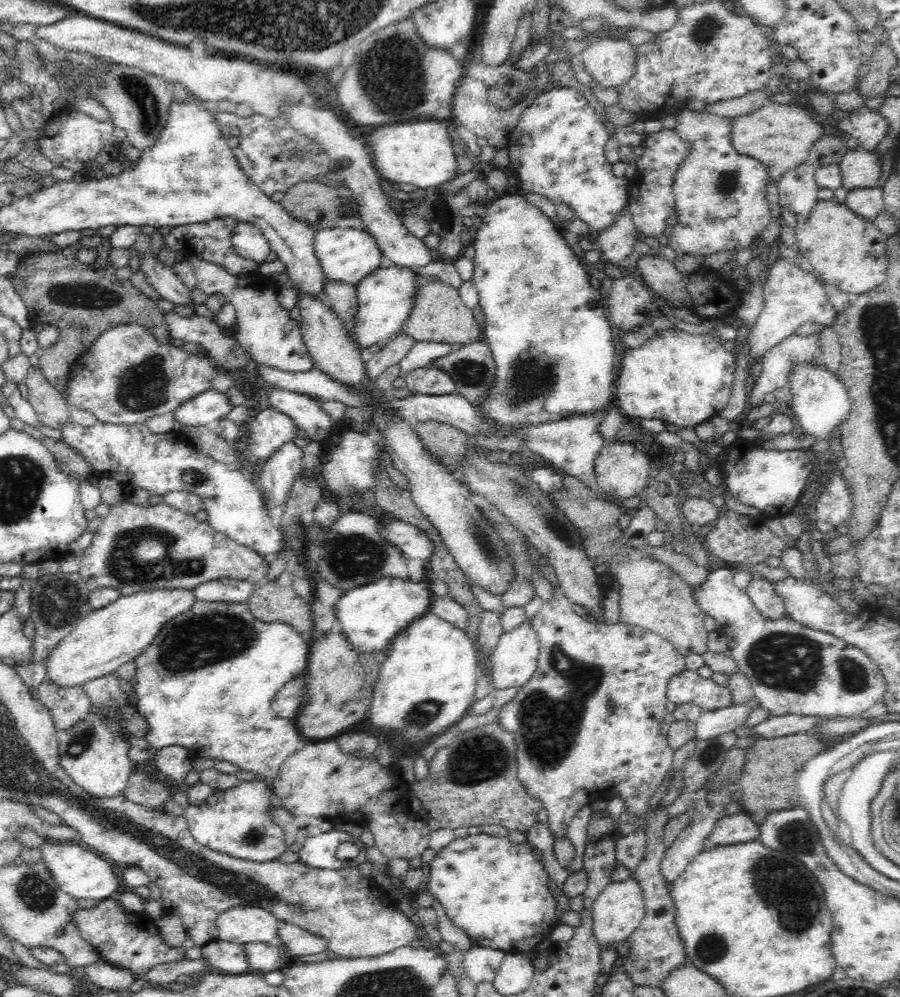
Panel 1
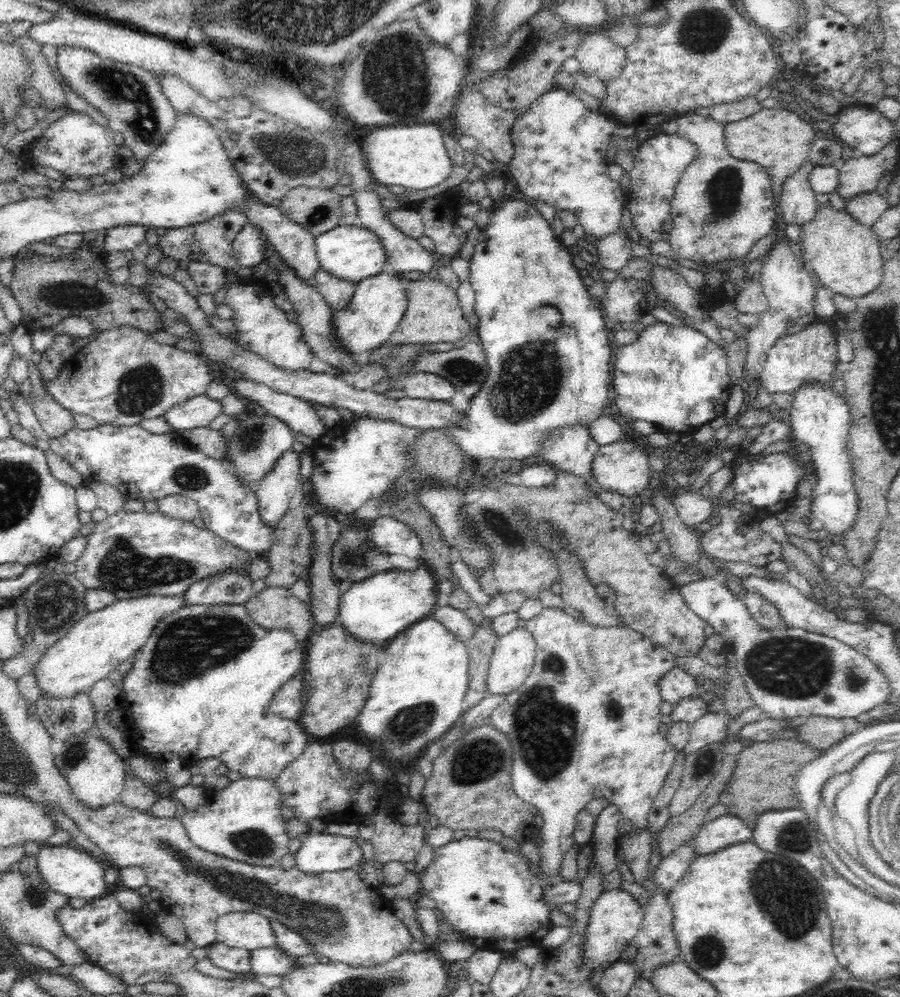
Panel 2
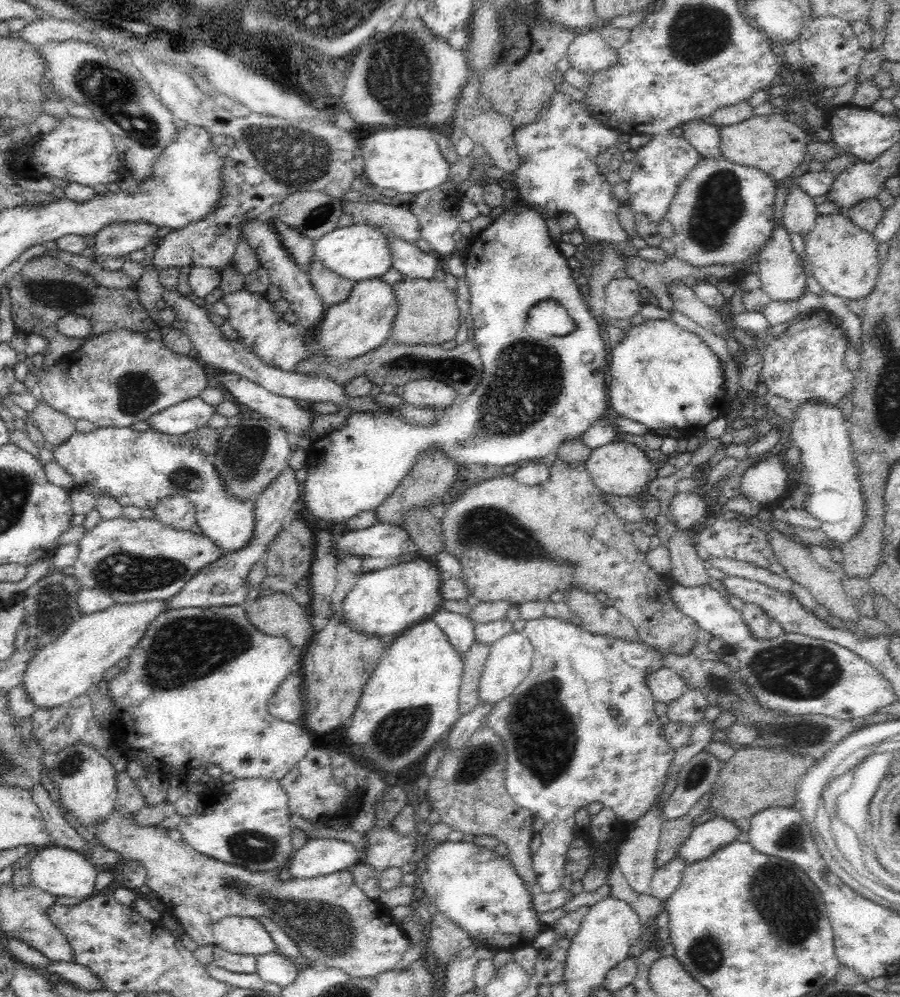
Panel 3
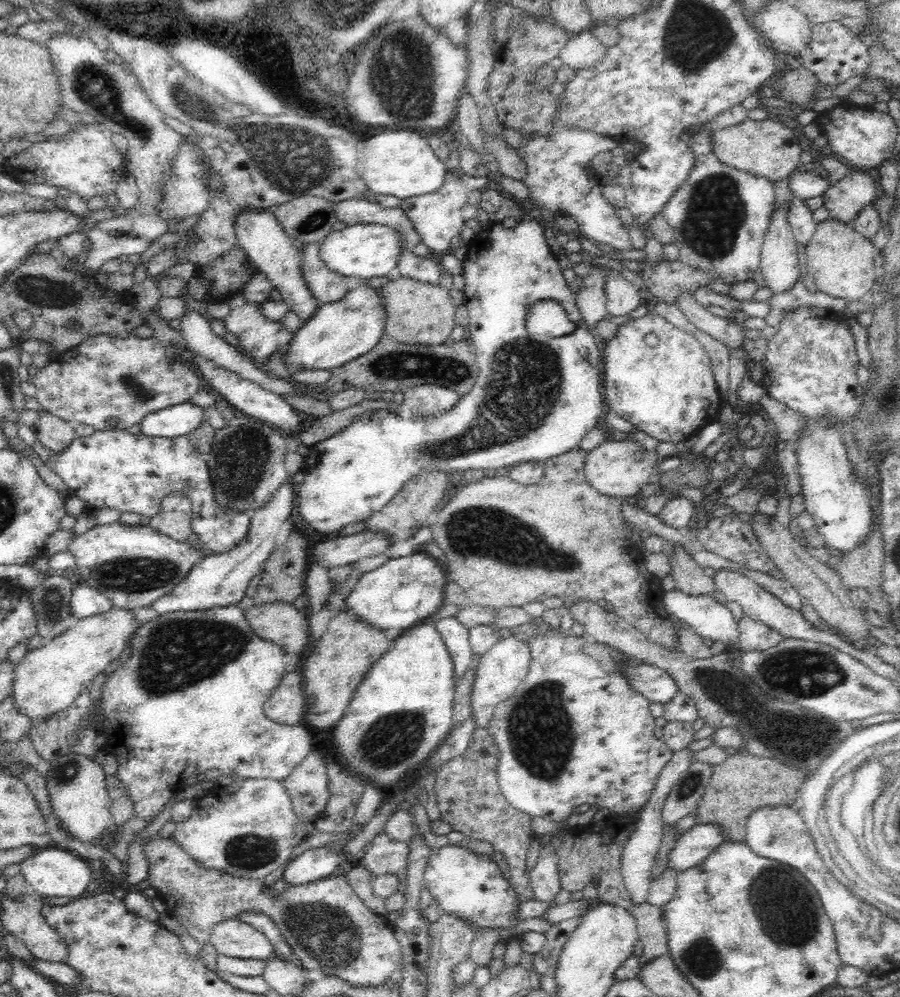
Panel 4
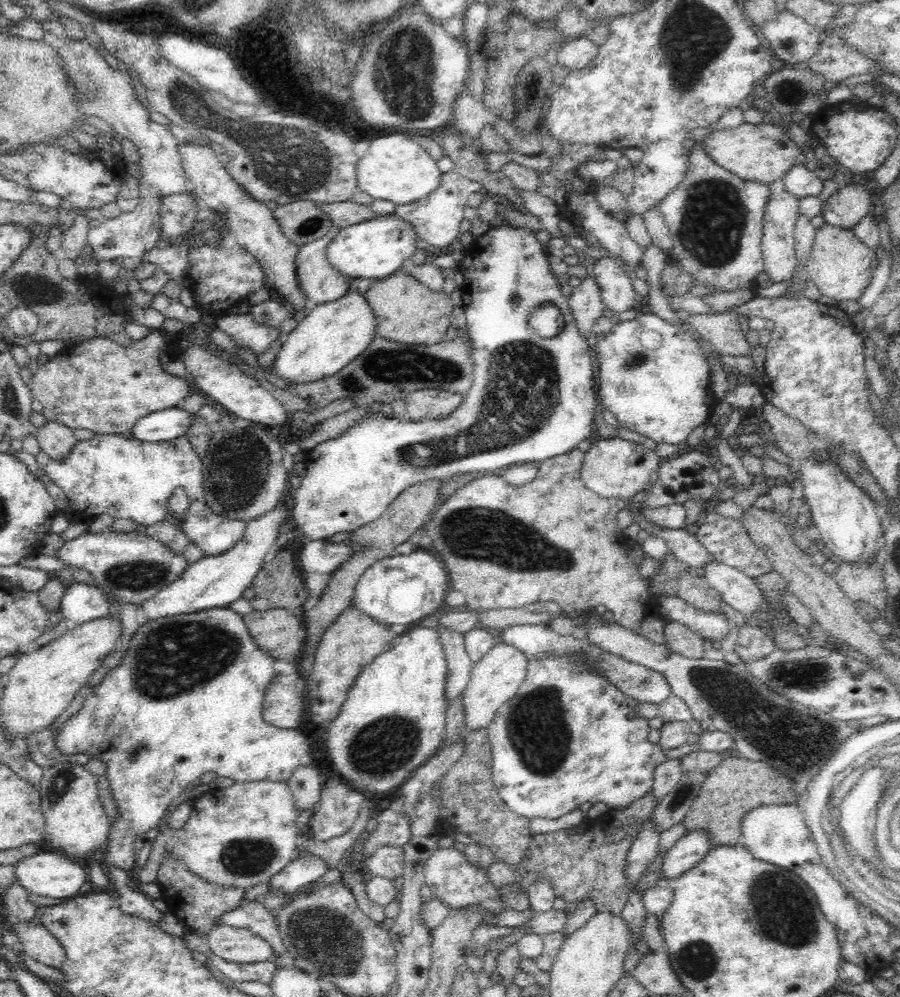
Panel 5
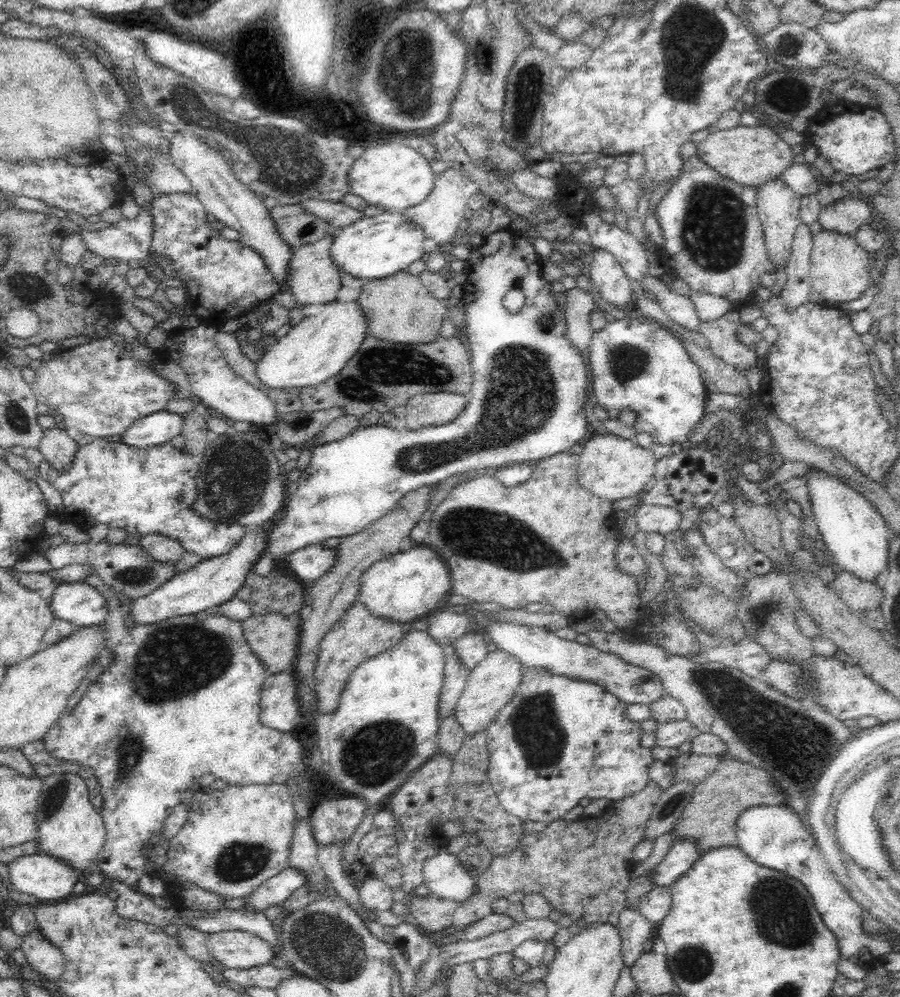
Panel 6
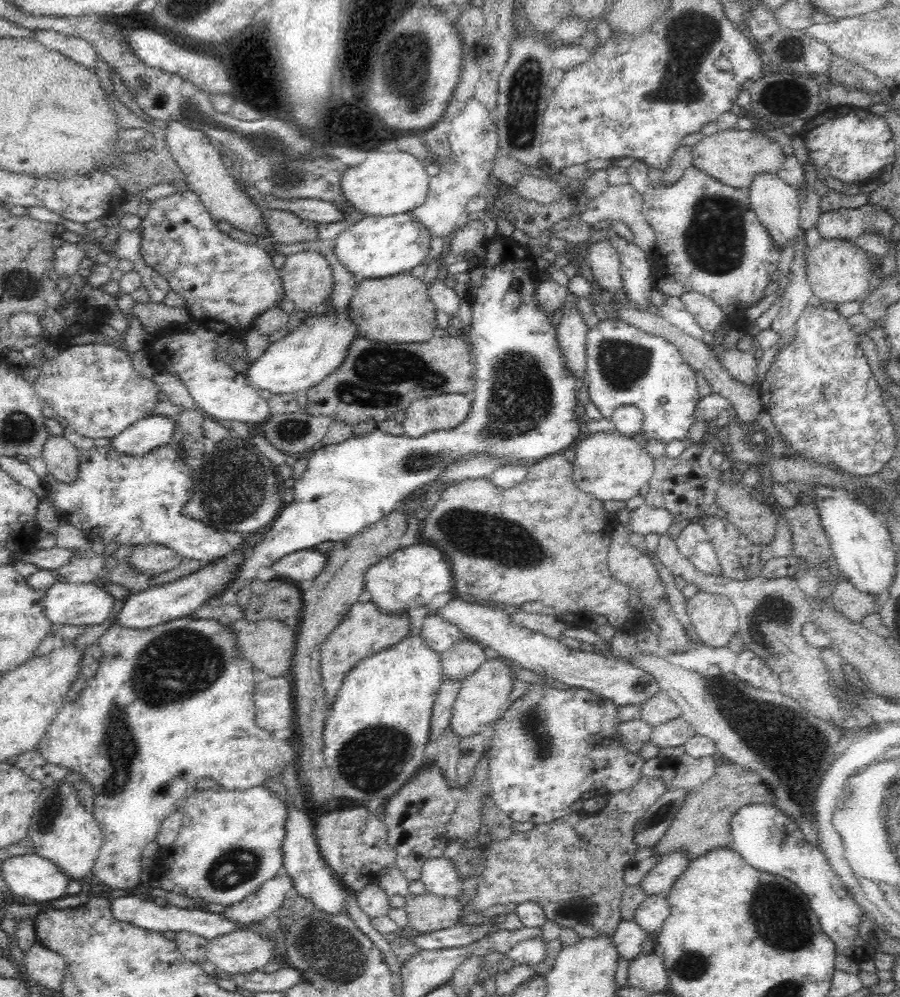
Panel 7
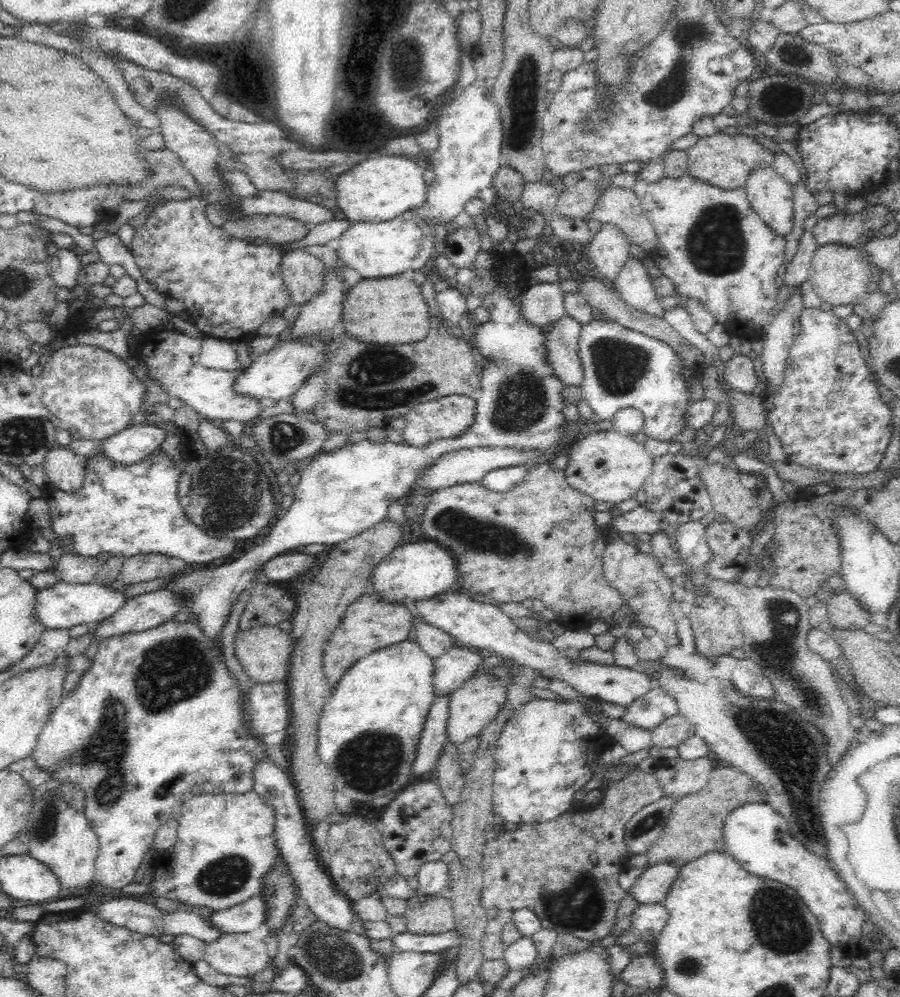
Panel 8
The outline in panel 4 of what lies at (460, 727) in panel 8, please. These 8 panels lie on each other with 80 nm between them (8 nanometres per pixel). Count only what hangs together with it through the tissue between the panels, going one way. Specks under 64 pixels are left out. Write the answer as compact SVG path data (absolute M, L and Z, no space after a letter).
M513 636L500 639L480 657L471 696L471 716L477 729L486 728L492 720L494 708L514 695L518 686L525 680L530 663L531 648Z

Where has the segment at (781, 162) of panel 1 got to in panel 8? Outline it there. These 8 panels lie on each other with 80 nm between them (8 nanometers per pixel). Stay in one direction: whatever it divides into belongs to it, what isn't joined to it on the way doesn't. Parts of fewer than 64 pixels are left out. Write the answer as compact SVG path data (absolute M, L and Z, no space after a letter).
M720 134L699 138L686 150L687 174L724 190L734 190L746 184L748 175L757 166L771 166L775 153L755 142L755 138L744 134Z

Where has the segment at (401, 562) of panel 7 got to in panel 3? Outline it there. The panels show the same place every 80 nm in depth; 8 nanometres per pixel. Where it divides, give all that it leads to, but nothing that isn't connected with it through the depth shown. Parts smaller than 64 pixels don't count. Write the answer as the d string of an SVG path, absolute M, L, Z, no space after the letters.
M415 556L412 561L394 564L385 570L364 573L344 598L342 619L352 629L378 637L400 634L431 619L444 602L441 587L444 575L430 560Z

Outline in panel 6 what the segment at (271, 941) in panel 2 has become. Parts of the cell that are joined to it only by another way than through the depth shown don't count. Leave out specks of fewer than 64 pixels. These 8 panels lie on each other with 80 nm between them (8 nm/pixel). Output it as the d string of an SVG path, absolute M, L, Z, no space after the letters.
M240 930L208 933L207 943L211 960L234 970L270 964L272 958L275 958L273 946L269 942Z

